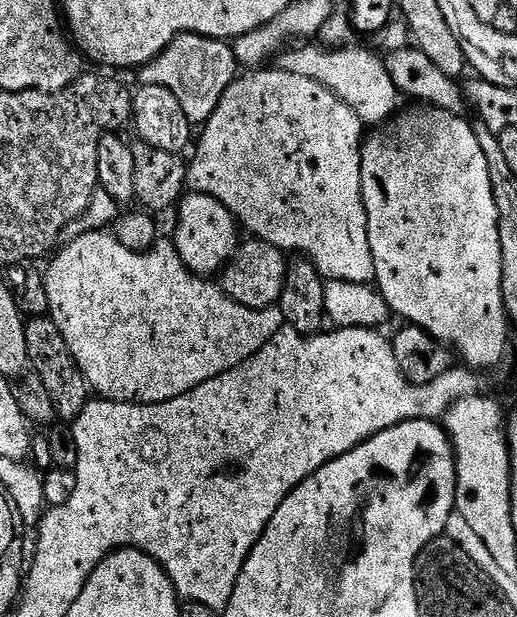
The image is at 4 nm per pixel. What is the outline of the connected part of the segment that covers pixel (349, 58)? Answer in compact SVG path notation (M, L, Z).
M302 44L279 53L274 64L279 70L293 73L294 76L306 76L316 83L321 83L346 105L353 107L361 122L368 126L378 126L389 121L397 113L400 93L394 86L383 59L358 47L329 50L318 44Z

